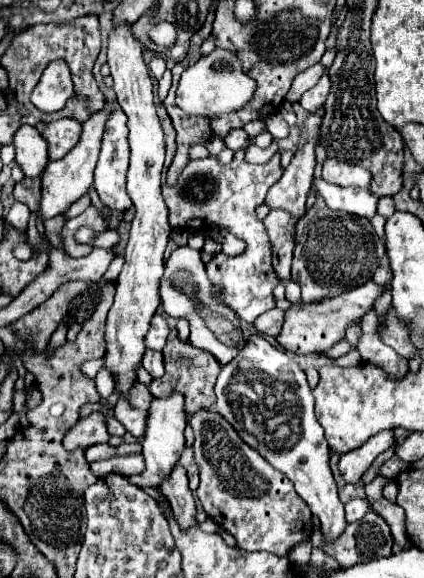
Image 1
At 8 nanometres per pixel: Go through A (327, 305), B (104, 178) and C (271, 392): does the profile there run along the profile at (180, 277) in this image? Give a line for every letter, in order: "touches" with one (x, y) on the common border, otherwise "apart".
A: apart
B: apart
C: touches (236, 356)

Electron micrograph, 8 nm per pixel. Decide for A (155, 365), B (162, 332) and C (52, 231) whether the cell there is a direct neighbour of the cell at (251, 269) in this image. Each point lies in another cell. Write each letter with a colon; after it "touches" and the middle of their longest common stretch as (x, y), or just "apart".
A: apart
B: apart
C: apart

